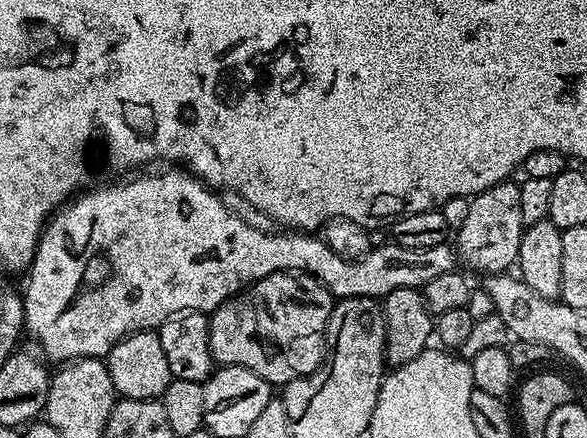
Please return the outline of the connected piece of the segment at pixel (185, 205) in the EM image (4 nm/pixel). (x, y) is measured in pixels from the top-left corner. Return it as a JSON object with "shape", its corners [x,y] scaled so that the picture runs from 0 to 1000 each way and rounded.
{"shape":[[[286,381],[281,386],[286,386],[281,390],[281,395],[252,395],[259,390],[245,390],[240,393],[237,400],[220,402],[216,409],[198,409],[193,411],[198,413],[193,418],[193,422],[177,422],[172,427],[172,432],[164,432],[165,427],[152,429],[148,436],[138,438],[135,447],[131,447],[128,454],[118,457],[114,466],[111,466],[107,475],[104,475],[101,484],[97,484],[94,493],[90,493],[87,502],[80,507],[80,511],[77,511],[68,534],[68,550],[61,559],[61,580],[58,582],[53,607],[44,623],[44,635],[48,632],[48,653],[44,653],[43,660],[37,660],[37,676],[41,680],[41,747],[46,767],[51,765],[55,769],[61,769],[63,783],[68,785],[72,795],[75,795],[77,808],[73,806],[73,813],[80,817],[83,826],[95,824],[94,829],[114,829],[124,820],[135,820],[138,815],[160,815],[165,820],[182,817],[187,799],[198,785],[201,785],[210,769],[220,769],[220,765],[223,765],[225,760],[244,760],[247,756],[271,753],[273,740],[276,740],[284,724],[296,721],[298,715],[317,715],[325,710],[329,715],[359,717],[361,708],[370,705],[373,696],[376,696],[376,692],[380,692],[382,687],[388,687],[390,683],[394,683],[394,678],[400,678],[405,669],[414,669],[416,662],[422,658],[422,653],[429,651],[436,642],[445,642],[453,628],[467,628],[468,623],[496,623],[513,628],[511,623],[526,623],[528,630],[540,632],[540,637],[545,639],[540,644],[543,644],[543,648],[550,653],[550,658],[557,660],[559,667],[566,671],[567,680],[578,683],[583,678],[639,678],[642,683],[651,683],[658,674],[664,674],[664,664],[678,664],[680,660],[721,662],[722,651],[726,646],[733,646],[733,637],[746,637],[746,628],[760,628],[761,623],[772,621],[772,616],[779,612],[780,589],[773,575],[772,562],[763,555],[748,559],[746,564],[685,564],[683,559],[676,559],[673,555],[659,555],[661,559],[642,557],[639,564],[629,568],[622,587],[612,587],[608,596],[591,596],[591,591],[588,591],[583,582],[576,582],[569,573],[562,573],[562,564],[543,539],[526,537],[523,530],[518,527],[470,527],[477,532],[448,532],[448,527],[443,525],[440,516],[428,514],[428,509],[422,505],[414,505],[414,500],[409,498],[407,491],[402,486],[394,486],[394,482],[388,479],[387,463],[382,461],[378,452],[375,452],[380,447],[376,447],[376,443],[370,438],[370,434],[349,422],[339,404],[329,404],[325,395],[315,390],[312,384],[307,381]]]}

